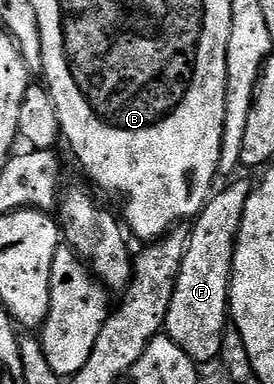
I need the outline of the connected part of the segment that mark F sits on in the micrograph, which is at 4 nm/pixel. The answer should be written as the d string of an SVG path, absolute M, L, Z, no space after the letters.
M239 180L232 182L237 184L232 184L221 192L219 189L200 211L200 215L195 217L174 298L170 302L170 310L164 323L166 335L178 346L182 346L182 350L186 350L188 357L195 360L197 365L219 357L222 342L230 328L228 288L232 284L232 259L236 253L236 235L240 229L244 207L253 189L251 183Z

